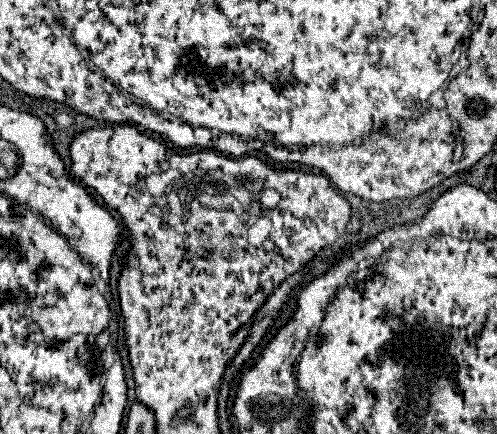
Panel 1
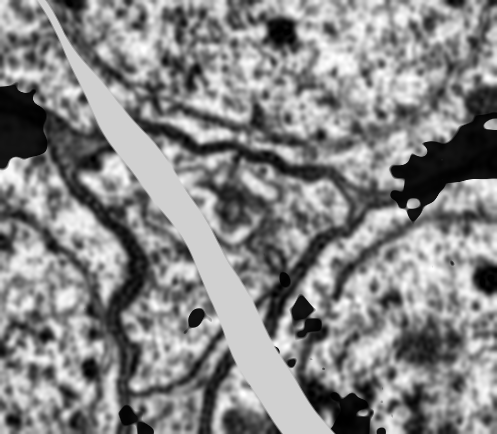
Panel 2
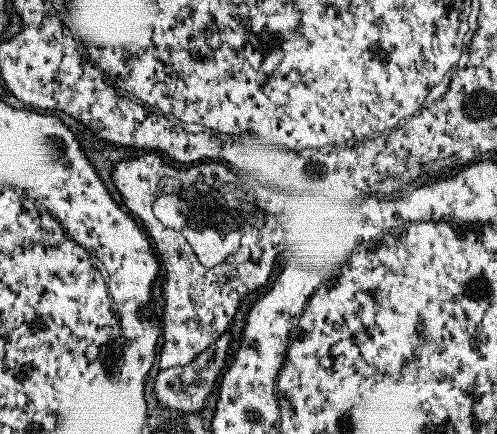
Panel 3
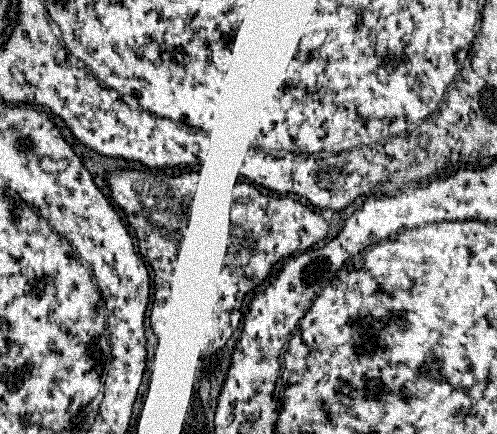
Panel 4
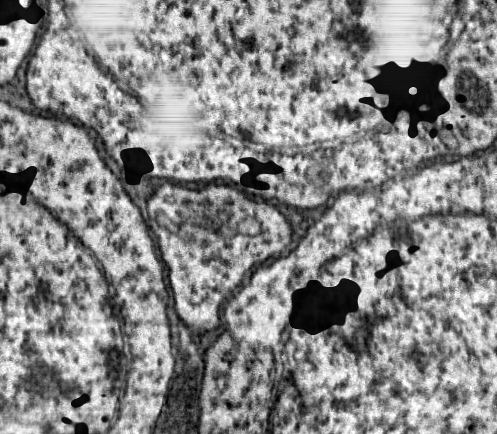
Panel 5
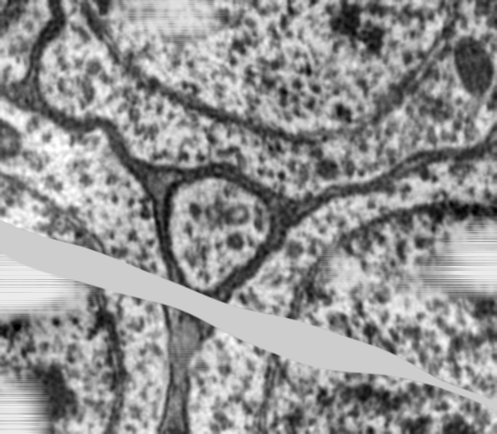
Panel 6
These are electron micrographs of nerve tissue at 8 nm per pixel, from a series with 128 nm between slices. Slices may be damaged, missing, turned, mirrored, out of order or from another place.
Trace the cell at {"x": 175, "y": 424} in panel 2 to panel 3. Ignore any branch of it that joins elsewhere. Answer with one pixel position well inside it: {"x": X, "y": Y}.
{"x": 185, "y": 389}

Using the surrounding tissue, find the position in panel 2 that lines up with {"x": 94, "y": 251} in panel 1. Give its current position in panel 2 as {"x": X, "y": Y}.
{"x": 83, "y": 259}

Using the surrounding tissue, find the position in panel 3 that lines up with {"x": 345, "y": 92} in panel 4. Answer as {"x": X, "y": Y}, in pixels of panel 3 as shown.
{"x": 324, "y": 86}

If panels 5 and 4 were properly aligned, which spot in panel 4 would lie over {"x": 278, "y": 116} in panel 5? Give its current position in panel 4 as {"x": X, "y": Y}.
{"x": 298, "y": 121}

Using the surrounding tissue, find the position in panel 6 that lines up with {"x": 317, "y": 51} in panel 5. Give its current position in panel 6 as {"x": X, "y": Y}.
{"x": 319, "y": 46}

